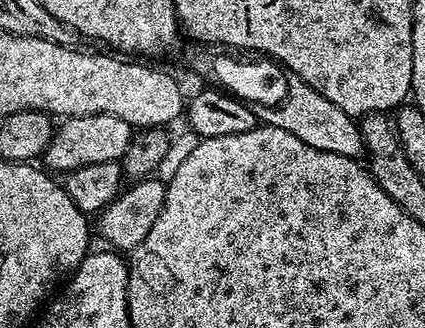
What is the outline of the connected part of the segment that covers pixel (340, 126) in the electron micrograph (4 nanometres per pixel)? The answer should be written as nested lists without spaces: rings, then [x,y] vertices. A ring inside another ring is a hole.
[[[285,69],[282,74],[285,81],[285,97],[277,107],[265,103],[258,104],[254,108],[258,122],[279,127],[283,131],[291,131],[297,139],[302,139],[303,143],[315,147],[316,150],[354,159],[360,158],[364,154],[364,145],[360,126],[354,118],[341,108],[335,107],[330,100],[324,99],[323,95],[303,82],[295,72]]]

